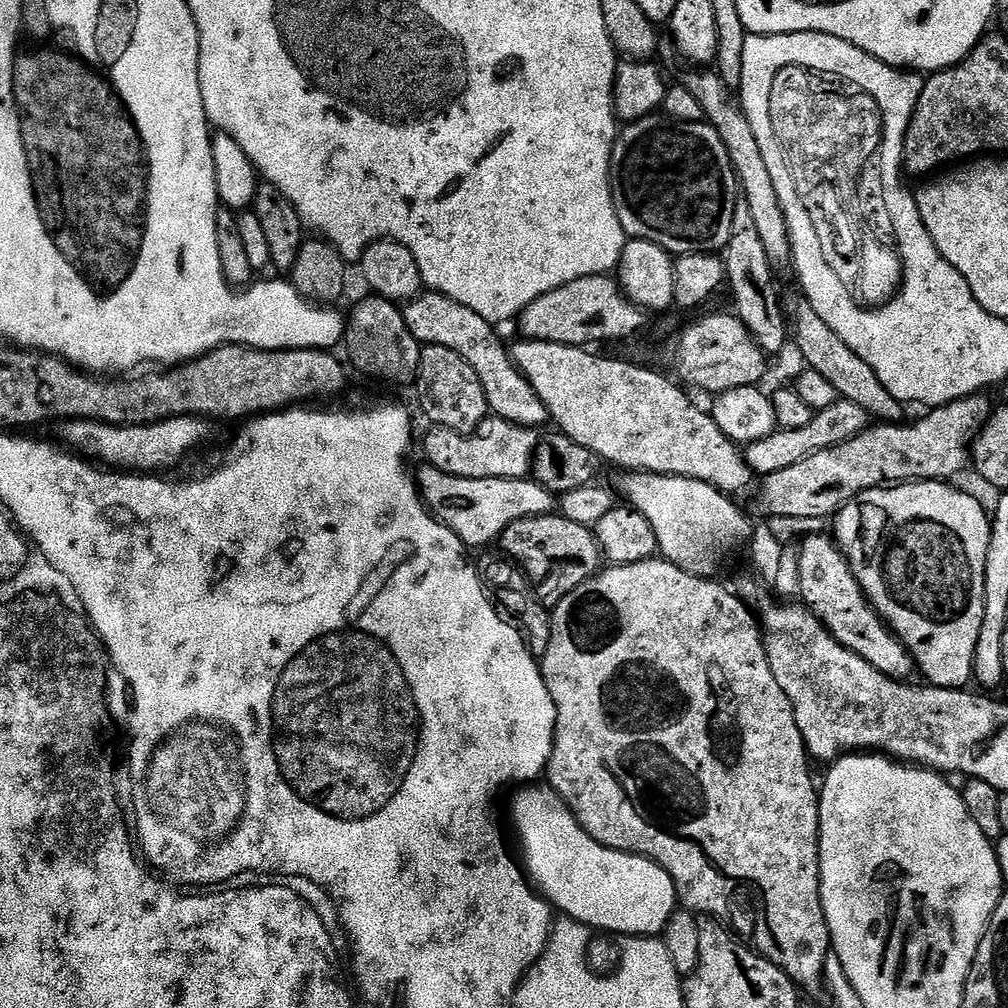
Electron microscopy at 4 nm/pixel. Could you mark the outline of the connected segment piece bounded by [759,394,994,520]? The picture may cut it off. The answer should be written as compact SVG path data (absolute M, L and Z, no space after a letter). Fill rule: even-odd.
M984 394L967 396L955 400L941 408L931 409L921 420L909 422L880 422L868 427L862 434L838 446L818 450L778 474L770 474L759 481L760 508L768 516L789 516L792 520L820 520L823 516L835 517L840 509L846 507L858 494L871 488L883 488L919 482L922 480L951 481L964 467L970 464L970 449L984 424L992 417L994 404Z

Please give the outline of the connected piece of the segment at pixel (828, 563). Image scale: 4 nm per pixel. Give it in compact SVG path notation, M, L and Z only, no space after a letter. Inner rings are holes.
M831 535L808 536L798 544L798 551L801 578L799 599L803 607L809 608L816 615L839 644L858 654L858 658L866 658L874 670L886 674L892 680L907 681L911 677L908 675L914 672L911 652L864 597L862 586L856 581L848 560L837 548L835 539Z

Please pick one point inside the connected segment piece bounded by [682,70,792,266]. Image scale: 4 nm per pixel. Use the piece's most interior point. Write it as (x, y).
(721, 105)

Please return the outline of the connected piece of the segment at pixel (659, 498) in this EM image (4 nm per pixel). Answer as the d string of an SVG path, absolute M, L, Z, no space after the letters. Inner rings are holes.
M625 471L618 492L628 496L627 503L641 512L654 526L659 555L686 574L715 577L731 552L747 545L753 536L754 524L735 504L731 495L719 492L706 482L681 476L659 476L653 472Z

